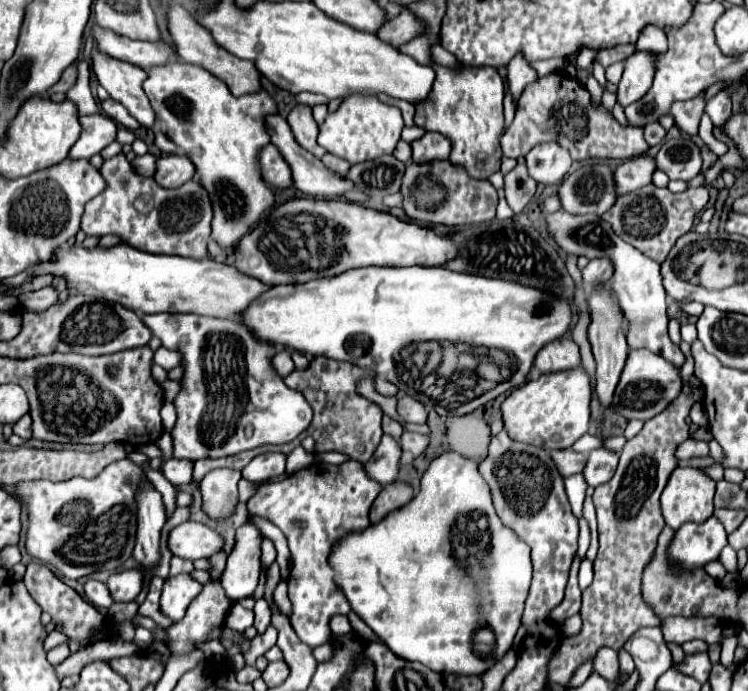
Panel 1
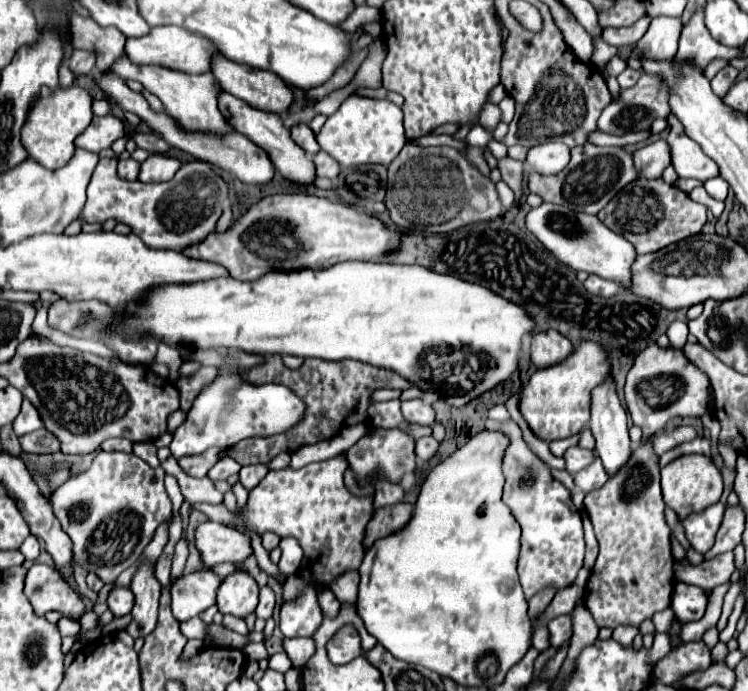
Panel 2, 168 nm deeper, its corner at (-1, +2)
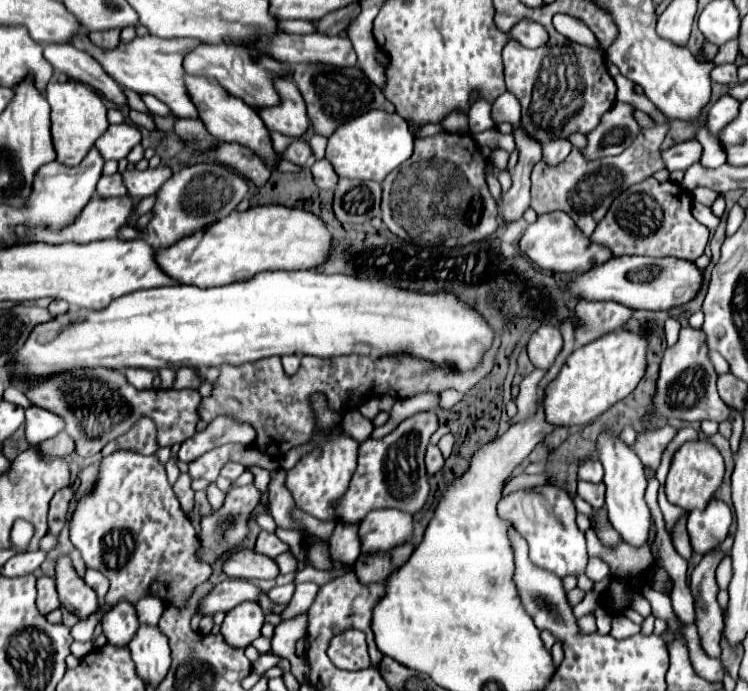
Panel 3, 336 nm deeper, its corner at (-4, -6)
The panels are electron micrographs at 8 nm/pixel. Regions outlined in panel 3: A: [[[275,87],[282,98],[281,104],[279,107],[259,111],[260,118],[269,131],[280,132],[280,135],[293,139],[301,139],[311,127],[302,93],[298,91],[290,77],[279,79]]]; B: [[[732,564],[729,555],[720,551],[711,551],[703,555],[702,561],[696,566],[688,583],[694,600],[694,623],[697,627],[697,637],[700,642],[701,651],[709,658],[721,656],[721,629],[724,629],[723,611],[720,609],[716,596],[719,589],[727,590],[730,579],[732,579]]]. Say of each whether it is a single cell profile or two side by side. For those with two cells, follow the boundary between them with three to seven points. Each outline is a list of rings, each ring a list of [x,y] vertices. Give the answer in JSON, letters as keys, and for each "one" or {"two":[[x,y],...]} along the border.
{"A":"one","B":{"two":[[725,554],[714,570],[714,576],[719,588]]}}

